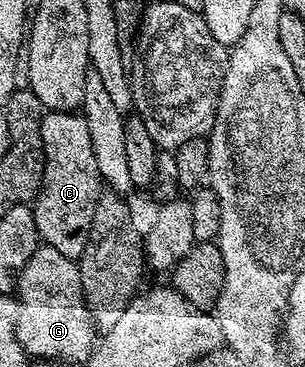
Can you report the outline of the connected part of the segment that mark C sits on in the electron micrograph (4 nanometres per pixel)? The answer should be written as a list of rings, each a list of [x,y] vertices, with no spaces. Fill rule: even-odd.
[[[44,113],[43,119],[51,130],[41,130],[41,140],[47,138],[47,142],[43,145],[43,183],[39,197],[33,203],[37,232],[40,239],[46,245],[57,248],[61,256],[78,260],[85,252],[93,212],[101,193],[101,179],[90,140],[89,124],[86,119],[75,122],[75,113],[71,118],[50,118]],[[59,126],[71,126],[71,130],[59,130]]]

